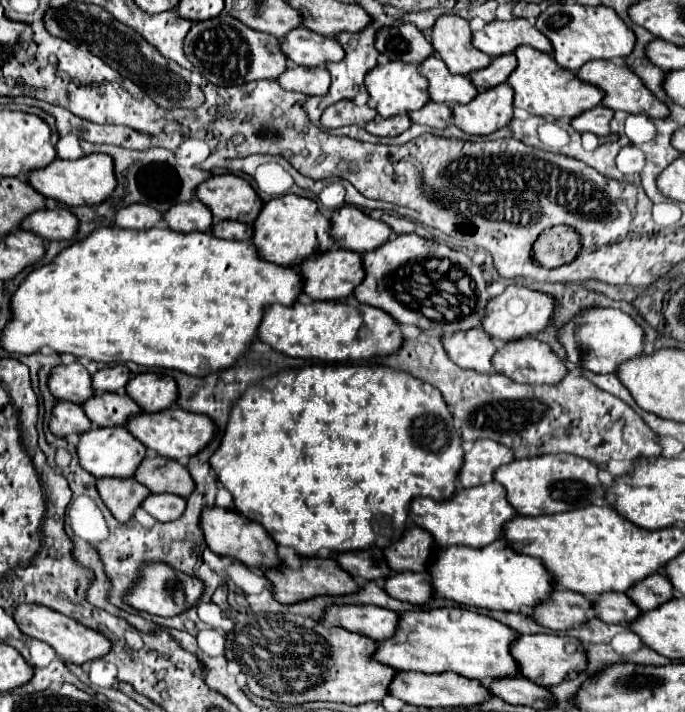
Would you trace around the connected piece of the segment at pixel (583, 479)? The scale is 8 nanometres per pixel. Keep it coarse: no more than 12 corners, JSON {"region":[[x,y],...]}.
{"region":[[558,453],[496,471],[518,515],[602,503],[590,459]]}

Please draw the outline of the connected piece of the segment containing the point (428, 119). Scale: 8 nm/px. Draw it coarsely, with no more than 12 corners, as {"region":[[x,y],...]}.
{"region":[[428,101],[410,111],[412,123],[444,129],[452,123],[446,103]]}

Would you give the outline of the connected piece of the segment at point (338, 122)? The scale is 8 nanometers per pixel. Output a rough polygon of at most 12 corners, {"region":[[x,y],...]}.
{"region":[[338,101],[322,113],[322,125],[344,127],[372,121],[368,105]]}

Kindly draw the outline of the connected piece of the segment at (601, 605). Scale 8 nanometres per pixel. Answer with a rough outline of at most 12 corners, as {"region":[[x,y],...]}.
{"region":[[600,595],[594,603],[604,623],[630,625],[642,615],[628,595]]}

